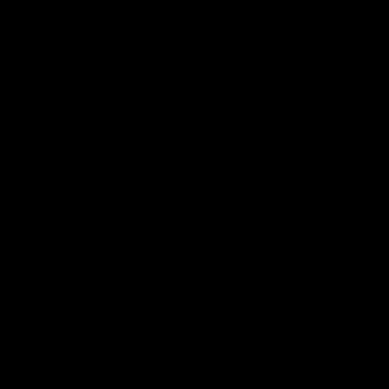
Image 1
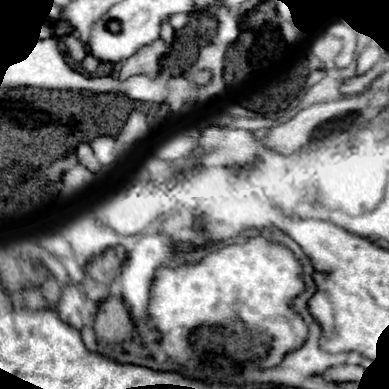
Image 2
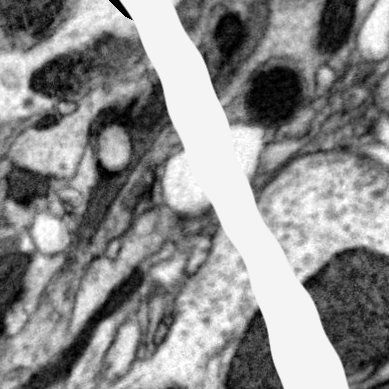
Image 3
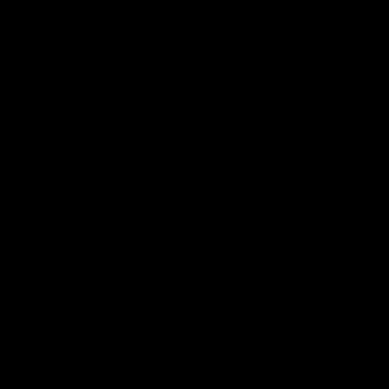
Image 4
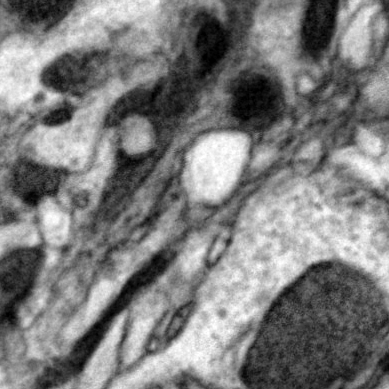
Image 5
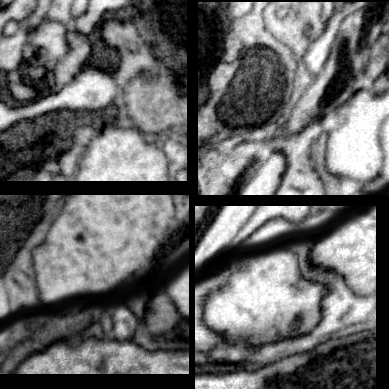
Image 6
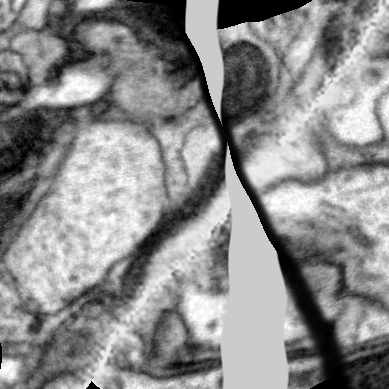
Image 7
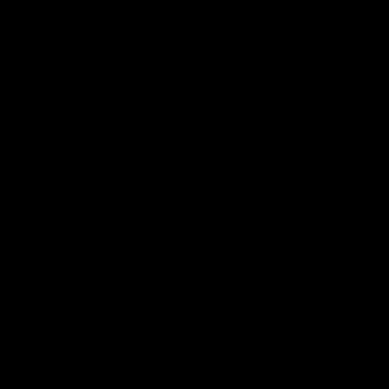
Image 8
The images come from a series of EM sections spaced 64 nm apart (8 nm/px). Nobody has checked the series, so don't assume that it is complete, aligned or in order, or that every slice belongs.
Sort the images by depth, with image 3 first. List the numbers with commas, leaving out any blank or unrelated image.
3, 5, 2, 6, 7

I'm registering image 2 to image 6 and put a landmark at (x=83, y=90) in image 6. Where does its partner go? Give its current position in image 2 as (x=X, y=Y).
(x=145, y=80)

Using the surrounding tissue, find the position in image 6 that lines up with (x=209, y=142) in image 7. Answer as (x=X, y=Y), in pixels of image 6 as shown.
(x=223, y=166)

